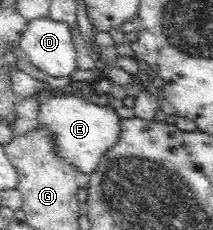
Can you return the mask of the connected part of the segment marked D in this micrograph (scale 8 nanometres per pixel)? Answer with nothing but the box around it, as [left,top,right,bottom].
[19,17,77,77]

